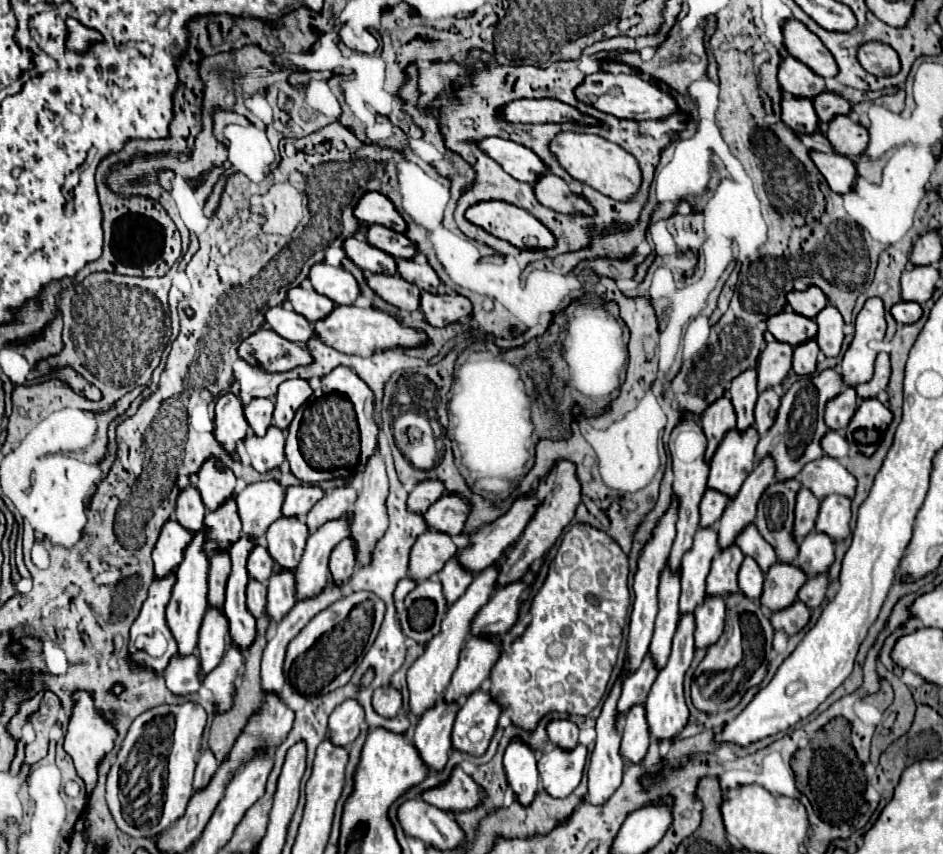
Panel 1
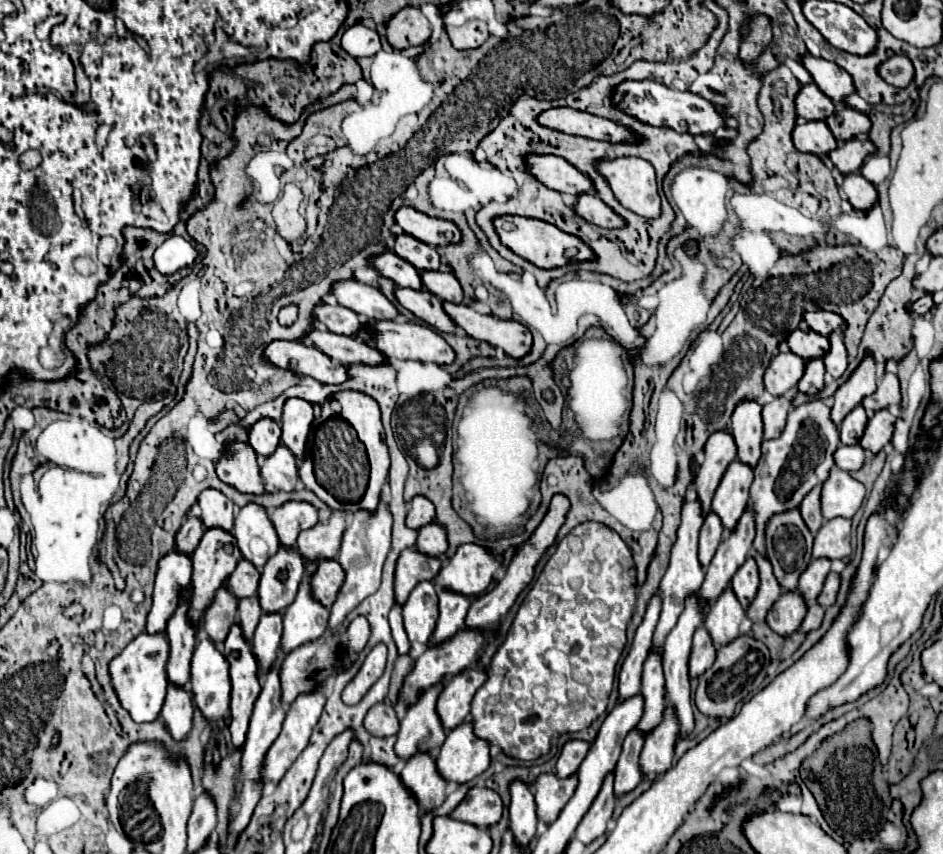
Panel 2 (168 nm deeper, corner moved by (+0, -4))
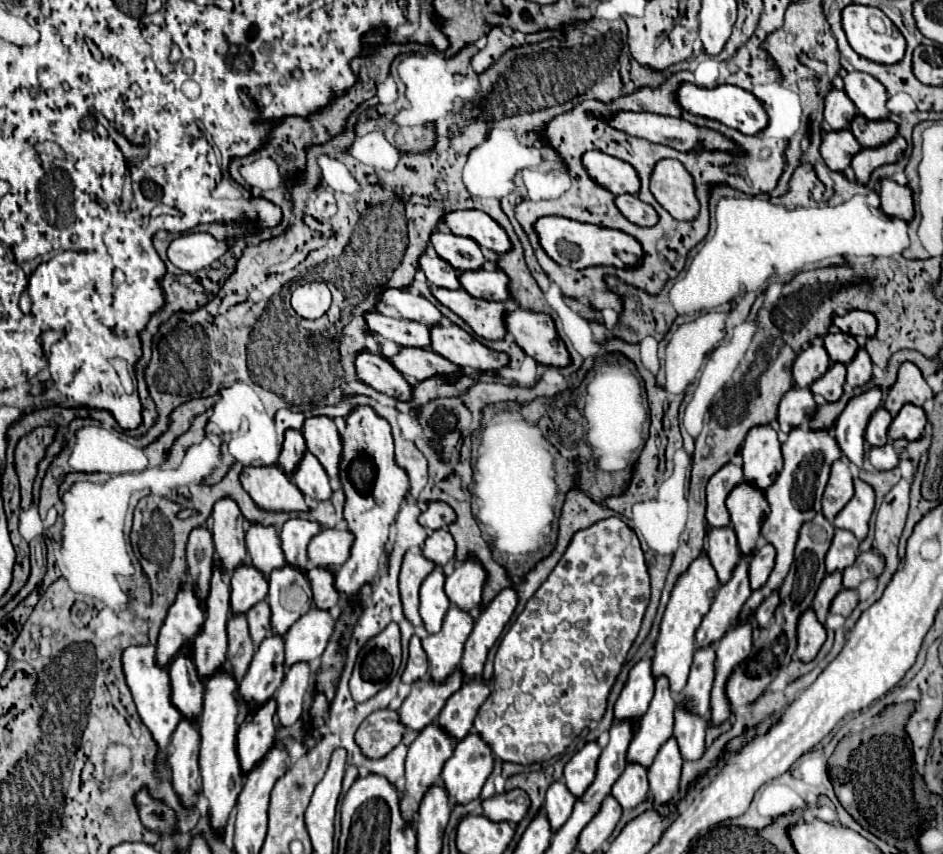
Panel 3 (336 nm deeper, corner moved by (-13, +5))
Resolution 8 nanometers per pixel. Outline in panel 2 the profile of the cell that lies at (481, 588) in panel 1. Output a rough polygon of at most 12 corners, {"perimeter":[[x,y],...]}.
{"perimeter":[[444,684],[428,688],[400,722],[396,754],[436,752],[446,732],[436,714]]}

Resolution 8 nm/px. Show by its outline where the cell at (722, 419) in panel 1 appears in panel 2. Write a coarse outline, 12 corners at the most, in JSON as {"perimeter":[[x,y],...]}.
{"perimeter":[[714,432],[696,470],[696,494],[702,516],[736,458],[730,432]]}

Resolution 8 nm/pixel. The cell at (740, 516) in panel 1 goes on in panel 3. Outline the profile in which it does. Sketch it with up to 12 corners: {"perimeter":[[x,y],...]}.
{"perimeter":[[751,553],[741,555],[695,633],[719,641],[751,595]]}

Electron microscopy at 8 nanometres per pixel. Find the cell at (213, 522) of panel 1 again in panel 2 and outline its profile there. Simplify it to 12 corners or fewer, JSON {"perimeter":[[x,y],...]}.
{"perimeter":[[212,528],[192,554],[190,620],[214,592],[240,560],[236,538]]}

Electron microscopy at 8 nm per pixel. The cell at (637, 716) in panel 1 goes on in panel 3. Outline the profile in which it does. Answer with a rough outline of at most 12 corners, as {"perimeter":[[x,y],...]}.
{"perimeter":[[629,763],[611,795],[623,809],[645,799],[647,769]]}

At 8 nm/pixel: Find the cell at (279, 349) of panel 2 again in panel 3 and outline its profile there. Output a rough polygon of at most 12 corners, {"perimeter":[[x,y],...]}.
{"perimeter":[[355,355],[357,377],[375,391],[403,399],[411,385],[381,355]]}

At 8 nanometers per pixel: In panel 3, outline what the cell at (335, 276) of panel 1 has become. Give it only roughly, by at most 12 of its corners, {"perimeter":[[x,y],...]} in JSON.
{"perimeter":[[383,287],[379,299],[425,327],[443,317],[405,289]]}

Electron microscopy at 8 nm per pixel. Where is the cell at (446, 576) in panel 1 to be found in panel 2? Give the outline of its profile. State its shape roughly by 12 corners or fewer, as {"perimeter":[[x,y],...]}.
{"perimeter":[[440,590],[440,616],[428,646],[464,628],[466,596]]}

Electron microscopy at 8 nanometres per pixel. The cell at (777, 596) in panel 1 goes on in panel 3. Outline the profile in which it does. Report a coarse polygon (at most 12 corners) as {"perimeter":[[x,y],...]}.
{"perimeter":[[813,609],[797,621],[797,657],[811,661],[825,641]]}

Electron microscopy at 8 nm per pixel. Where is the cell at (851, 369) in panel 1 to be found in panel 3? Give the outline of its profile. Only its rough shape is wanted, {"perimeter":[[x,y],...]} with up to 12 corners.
{"perimeter":[[881,387],[849,399],[835,423],[843,455],[863,465],[863,427],[881,405]]}

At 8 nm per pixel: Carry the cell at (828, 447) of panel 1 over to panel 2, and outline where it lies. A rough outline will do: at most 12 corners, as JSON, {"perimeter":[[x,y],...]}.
{"perimeter":[[840,446],[836,466],[854,472],[864,464],[864,448]]}

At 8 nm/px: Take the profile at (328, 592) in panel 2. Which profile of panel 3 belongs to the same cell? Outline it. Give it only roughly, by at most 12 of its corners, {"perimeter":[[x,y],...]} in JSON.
{"perimeter":[[325,567],[307,571],[315,605],[335,611],[341,595],[333,571]]}

